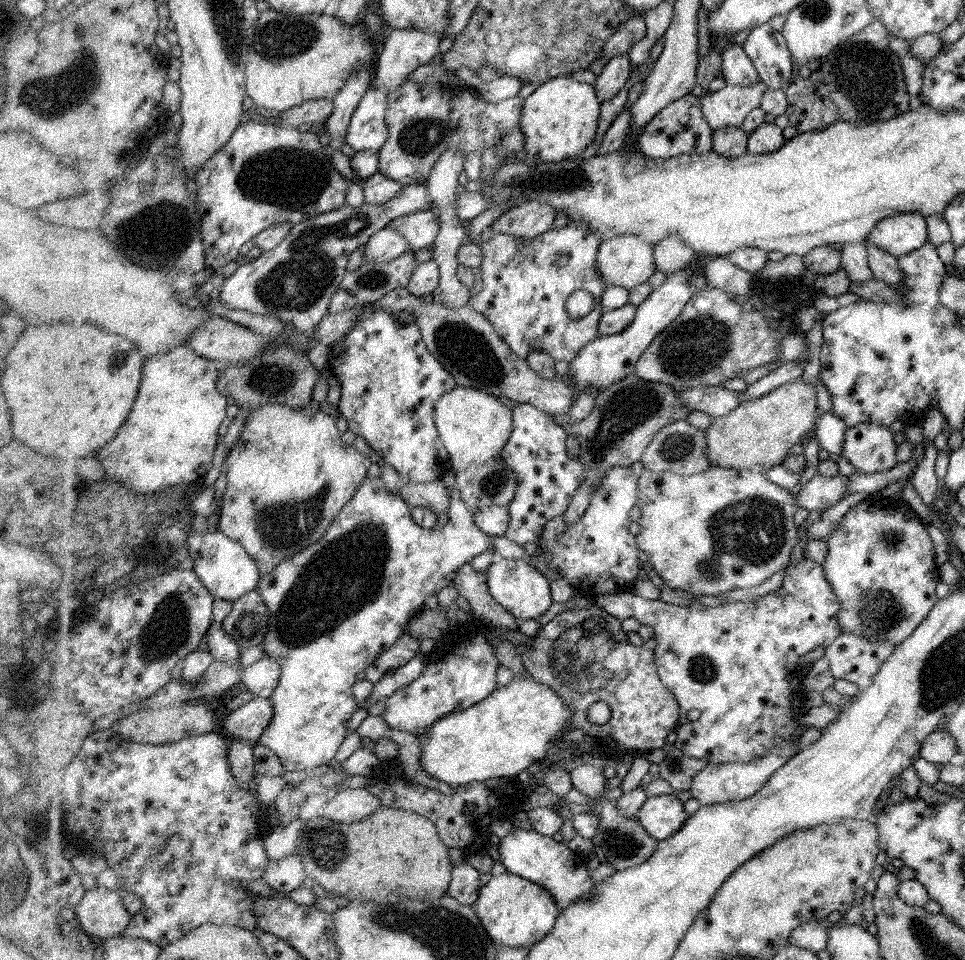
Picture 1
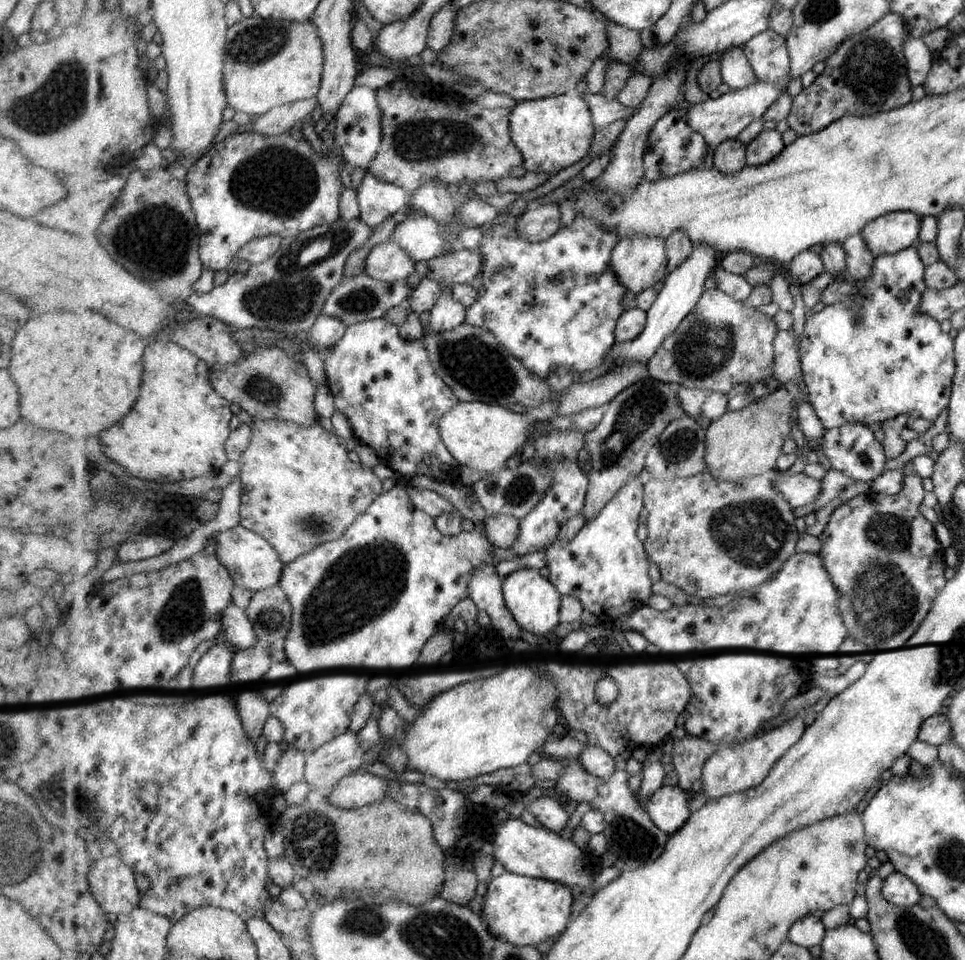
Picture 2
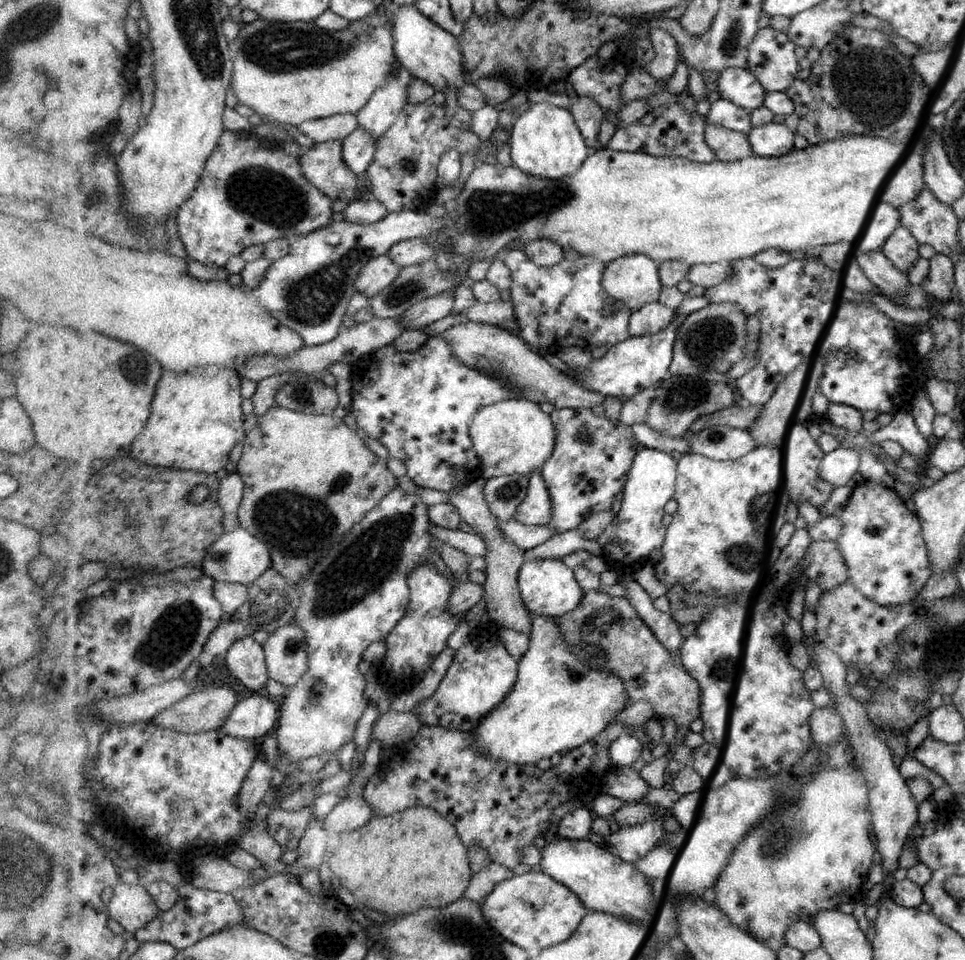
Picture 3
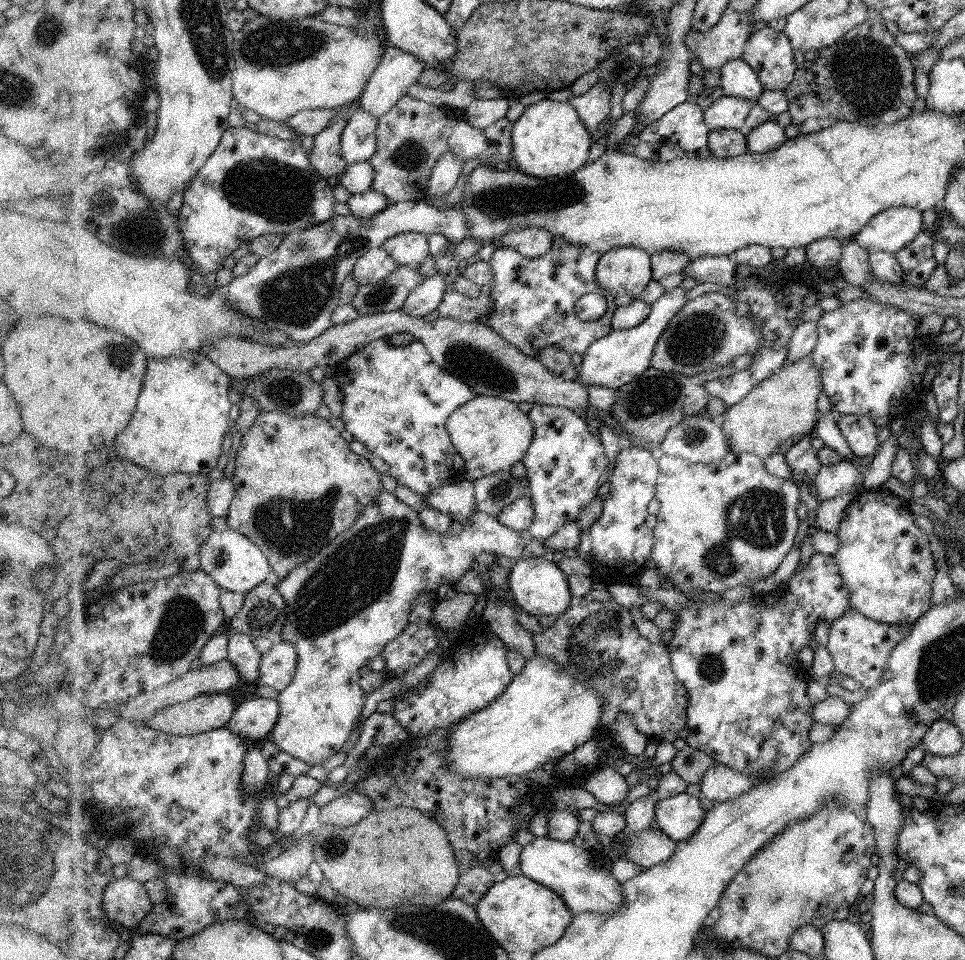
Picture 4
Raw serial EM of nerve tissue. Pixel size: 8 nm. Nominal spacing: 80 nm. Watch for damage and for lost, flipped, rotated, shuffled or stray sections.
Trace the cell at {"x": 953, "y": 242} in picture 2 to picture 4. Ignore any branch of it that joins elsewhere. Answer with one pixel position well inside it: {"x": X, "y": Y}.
{"x": 962, "y": 193}

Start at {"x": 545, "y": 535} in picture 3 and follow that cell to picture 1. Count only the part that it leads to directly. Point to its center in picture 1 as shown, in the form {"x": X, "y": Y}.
{"x": 332, "y": 612}

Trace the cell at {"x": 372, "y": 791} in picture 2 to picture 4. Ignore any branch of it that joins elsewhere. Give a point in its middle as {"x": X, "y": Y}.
{"x": 349, "y": 809}

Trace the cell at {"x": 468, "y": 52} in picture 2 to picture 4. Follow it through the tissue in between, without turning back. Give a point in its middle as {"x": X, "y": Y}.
{"x": 544, "y": 45}

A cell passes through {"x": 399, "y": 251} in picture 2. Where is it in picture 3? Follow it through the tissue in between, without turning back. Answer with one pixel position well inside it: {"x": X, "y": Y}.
{"x": 380, "y": 273}

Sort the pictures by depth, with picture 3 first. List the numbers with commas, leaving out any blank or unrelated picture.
3, 4, 1, 2

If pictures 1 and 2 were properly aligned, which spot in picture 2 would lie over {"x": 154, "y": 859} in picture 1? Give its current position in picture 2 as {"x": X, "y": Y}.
{"x": 164, "y": 833}

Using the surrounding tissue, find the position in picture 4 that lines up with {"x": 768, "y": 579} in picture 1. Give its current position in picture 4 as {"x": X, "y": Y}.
{"x": 773, "y": 569}

